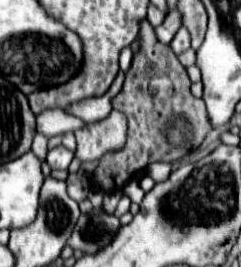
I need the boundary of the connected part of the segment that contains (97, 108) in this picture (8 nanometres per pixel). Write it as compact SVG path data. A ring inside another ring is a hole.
M120 72L120 74L114 78L110 90L106 90L106 94L94 96L94 98L86 98L86 100L82 100L82 102L74 102L74 104L66 106L64 112L72 114L72 116L76 116L76 118L80 118L80 120L84 120L86 124L88 124L88 122L104 120L104 118L110 114L110 102L112 102L112 98L114 98L114 96L120 92L120 88L122 88L122 80L124 80L124 76L122 76L122 72Z

